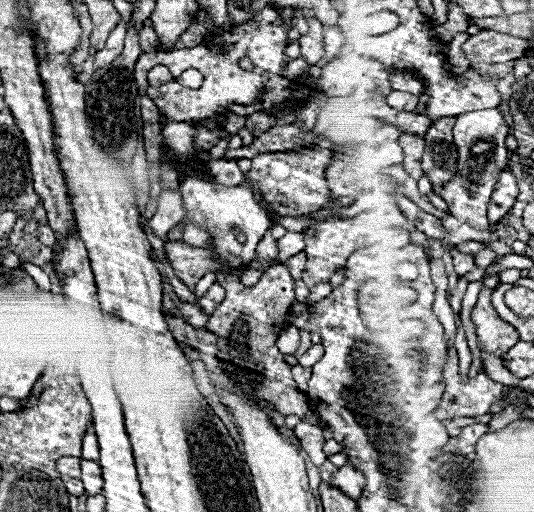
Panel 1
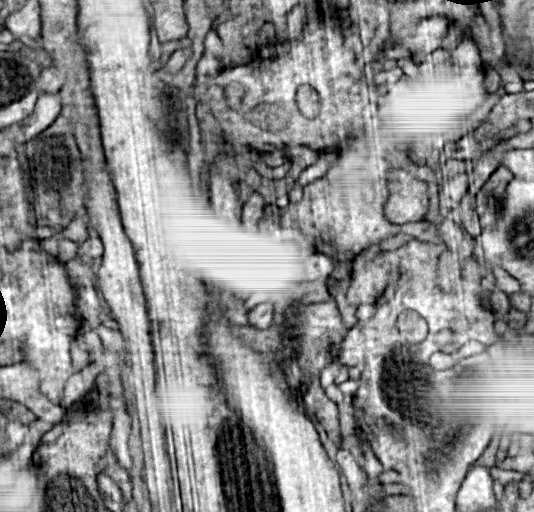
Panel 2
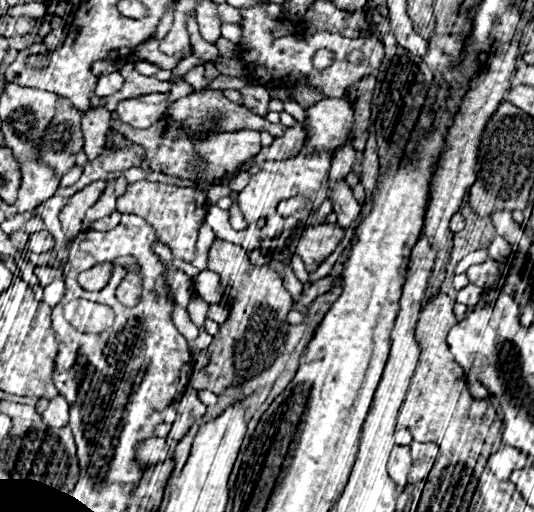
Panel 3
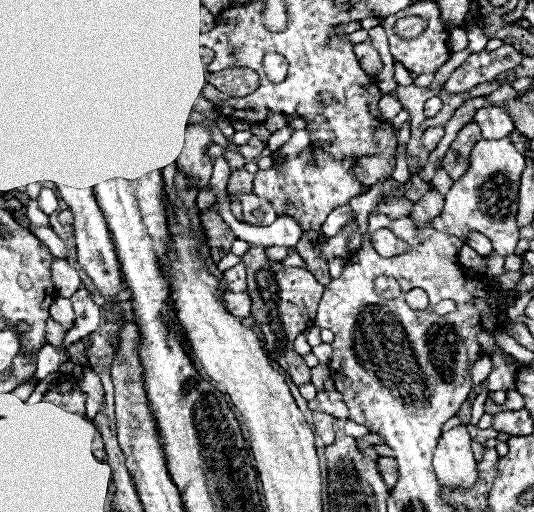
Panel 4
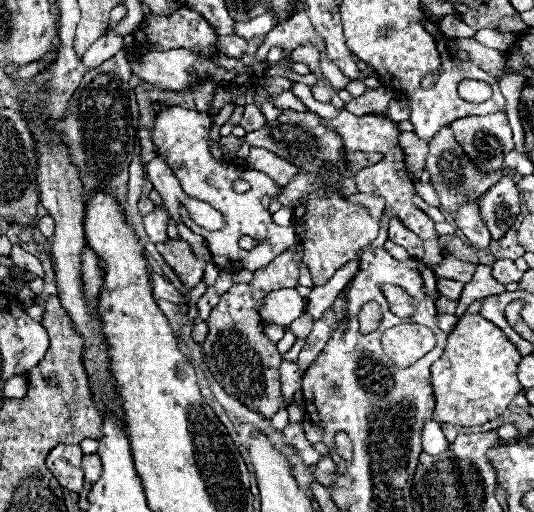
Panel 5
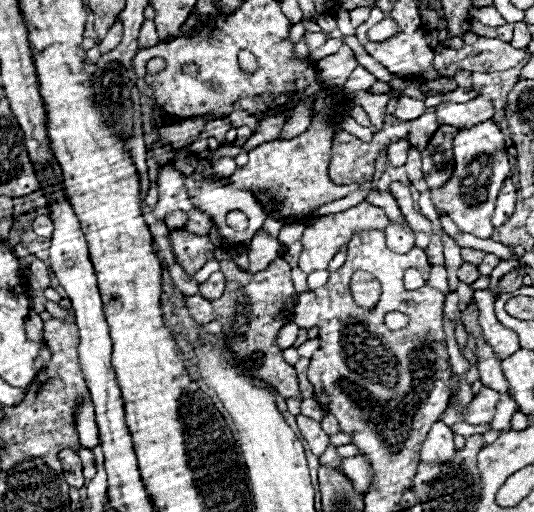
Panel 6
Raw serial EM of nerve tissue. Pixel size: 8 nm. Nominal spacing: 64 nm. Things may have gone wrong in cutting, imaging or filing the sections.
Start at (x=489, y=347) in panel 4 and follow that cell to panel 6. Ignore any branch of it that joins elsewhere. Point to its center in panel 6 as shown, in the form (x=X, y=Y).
(x=451, y=302)

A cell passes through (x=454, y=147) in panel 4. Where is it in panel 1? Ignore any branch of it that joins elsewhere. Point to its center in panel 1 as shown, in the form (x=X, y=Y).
(x=440, y=160)

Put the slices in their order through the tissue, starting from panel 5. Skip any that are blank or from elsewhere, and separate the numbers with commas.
5, 3, 1, 6, 2, 4

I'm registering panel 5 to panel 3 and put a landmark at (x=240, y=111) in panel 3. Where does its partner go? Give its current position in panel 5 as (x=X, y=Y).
(x=270, y=128)

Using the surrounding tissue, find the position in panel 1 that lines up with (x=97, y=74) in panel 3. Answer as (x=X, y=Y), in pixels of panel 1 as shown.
(x=413, y=91)

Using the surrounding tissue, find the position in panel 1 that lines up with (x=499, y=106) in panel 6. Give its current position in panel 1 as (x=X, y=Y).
(x=498, y=97)

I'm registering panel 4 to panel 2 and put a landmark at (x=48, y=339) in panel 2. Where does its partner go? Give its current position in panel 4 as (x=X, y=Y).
(x=21, y=310)

